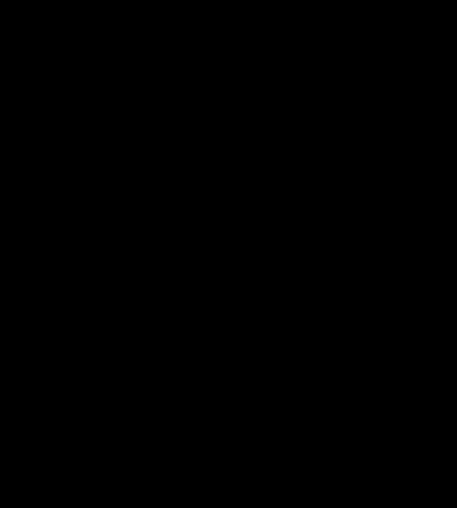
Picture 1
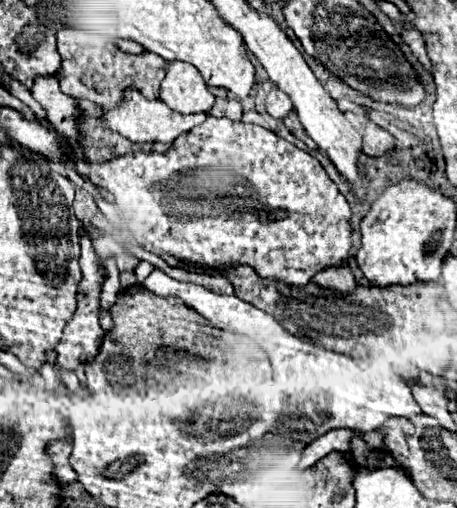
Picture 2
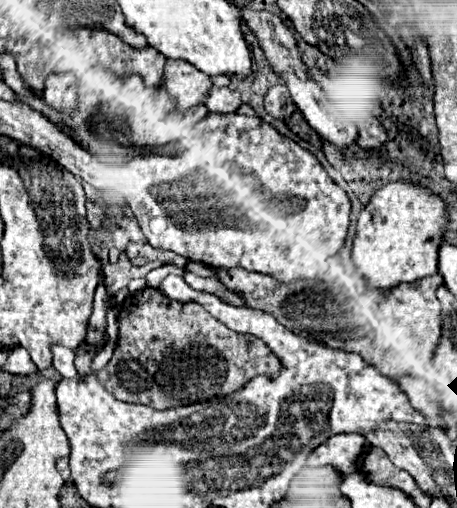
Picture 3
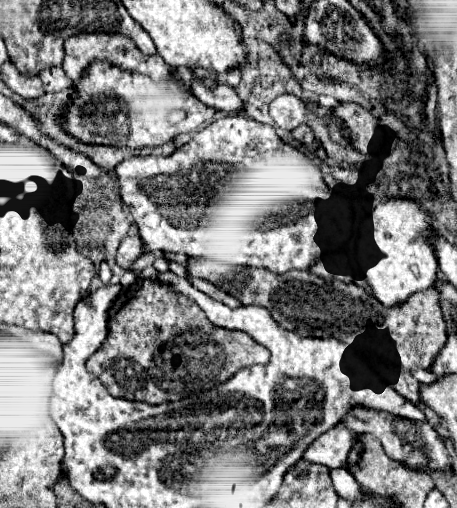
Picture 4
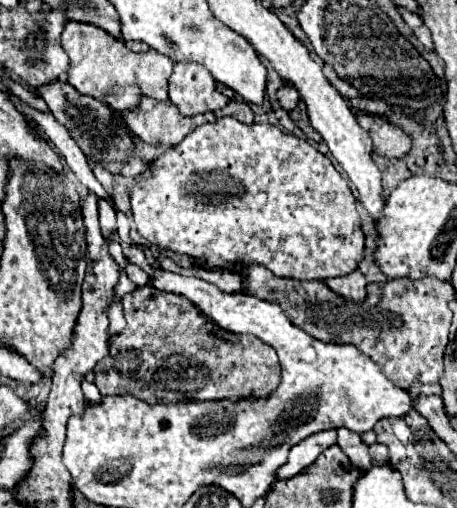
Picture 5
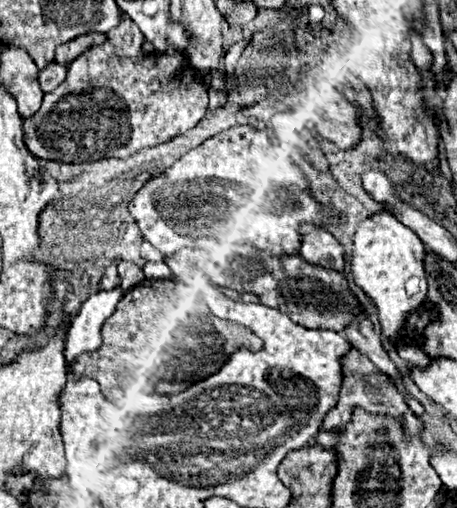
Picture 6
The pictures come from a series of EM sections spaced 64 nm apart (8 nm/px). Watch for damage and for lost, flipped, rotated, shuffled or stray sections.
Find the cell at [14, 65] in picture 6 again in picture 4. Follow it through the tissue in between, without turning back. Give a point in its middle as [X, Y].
[30, 87]

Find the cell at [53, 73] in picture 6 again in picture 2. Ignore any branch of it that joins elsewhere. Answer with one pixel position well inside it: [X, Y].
[62, 111]

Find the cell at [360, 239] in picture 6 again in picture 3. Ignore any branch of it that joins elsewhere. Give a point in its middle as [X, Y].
[398, 235]

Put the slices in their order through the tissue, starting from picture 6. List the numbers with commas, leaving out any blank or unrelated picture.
6, 4, 3, 2, 5

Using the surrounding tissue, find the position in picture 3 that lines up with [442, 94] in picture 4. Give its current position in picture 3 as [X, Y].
[436, 89]

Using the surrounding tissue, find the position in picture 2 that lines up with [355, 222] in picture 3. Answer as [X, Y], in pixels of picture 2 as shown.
[353, 228]

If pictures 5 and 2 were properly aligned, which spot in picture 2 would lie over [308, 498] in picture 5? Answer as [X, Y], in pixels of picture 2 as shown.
[316, 497]

